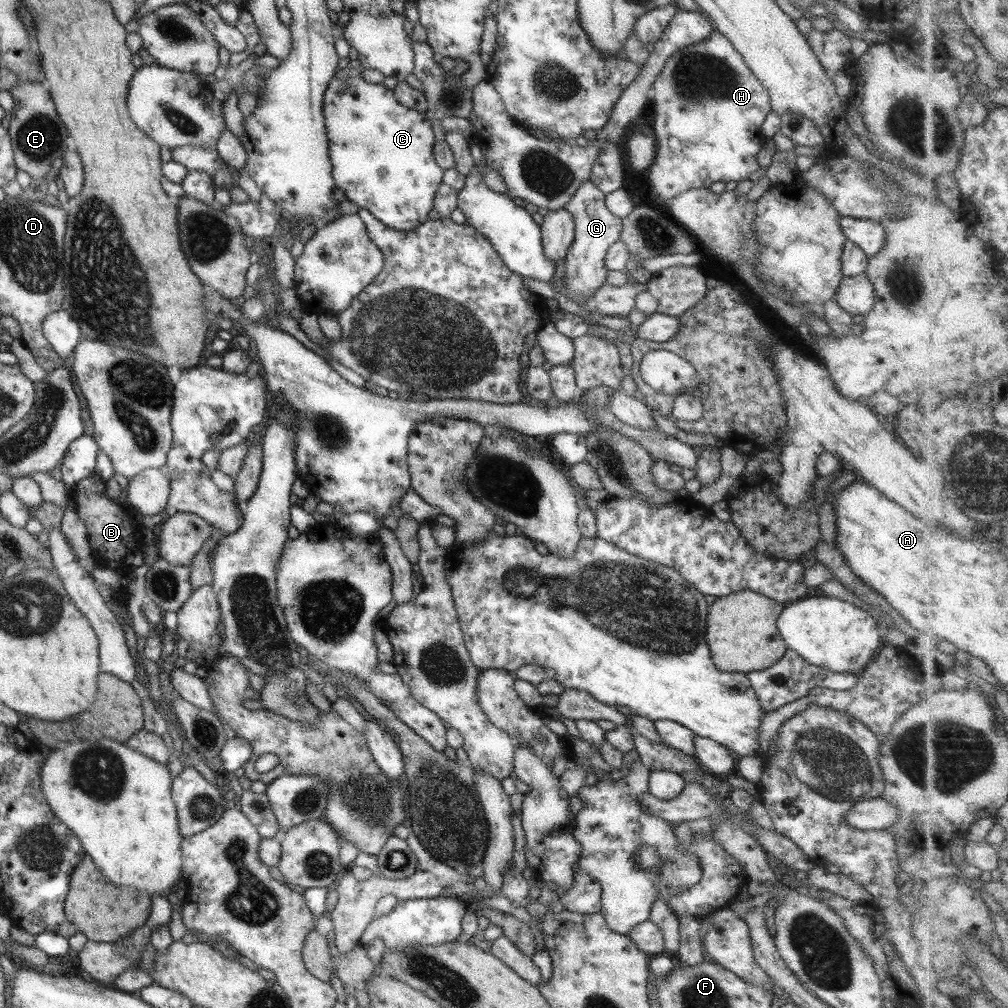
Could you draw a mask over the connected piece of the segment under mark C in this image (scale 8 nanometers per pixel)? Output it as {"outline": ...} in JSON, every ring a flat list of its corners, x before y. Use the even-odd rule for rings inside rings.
{"outline":[[360,76,344,79,332,79,329,82,326,92,324,92,324,109,326,135,329,141,330,161,332,162,333,180,336,188,340,188,345,192,348,200,351,200,359,206,360,209,366,209,372,213,374,218,378,219,382,224,388,225,388,228,394,230,414,230,420,224,429,219,430,210,434,209,433,200,436,196,436,191,443,182,445,170,442,169,434,159,433,147,435,146,436,138,432,129,431,120,426,117,425,113,417,112,410,108,404,107,396,101,394,91,386,88,382,83,370,83,362,79]]}

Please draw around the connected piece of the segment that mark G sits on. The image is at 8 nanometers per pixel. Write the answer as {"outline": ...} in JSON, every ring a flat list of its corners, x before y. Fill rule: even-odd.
{"outline":[[591,181,584,182,565,206,574,217,575,238,565,257,564,285,566,296,584,306,592,295,606,283,605,257,612,244,620,239,622,219,614,216,605,205,605,194]]}

